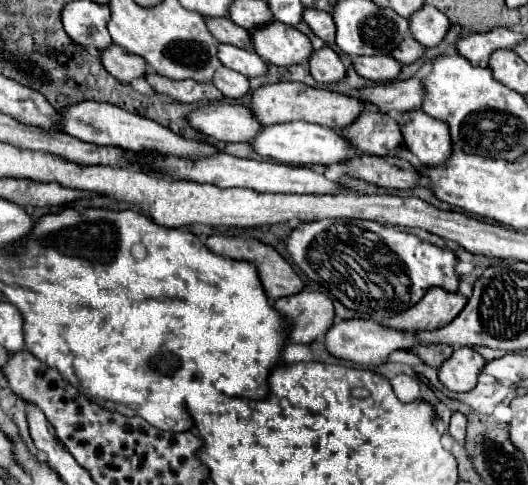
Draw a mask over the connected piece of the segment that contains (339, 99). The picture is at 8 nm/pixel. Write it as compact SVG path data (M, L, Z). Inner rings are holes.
M276 82L276 84L268 84L268 86L254 90L250 108L254 110L254 114L260 114L260 122L264 126L302 120L302 122L314 122L320 126L340 130L340 128L350 126L364 110L370 110L370 104L366 104L360 98L344 96L344 94L330 92L330 90L312 88L312 86L306 86L300 82Z

